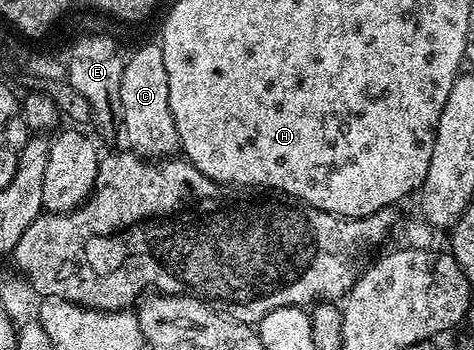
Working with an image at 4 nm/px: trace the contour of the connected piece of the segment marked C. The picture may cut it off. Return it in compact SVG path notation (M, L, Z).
M158 43L143 44L132 56L126 57L121 74L121 128L127 131L130 151L144 158L171 158L176 155L179 135L169 110L169 74L165 74L165 58Z

